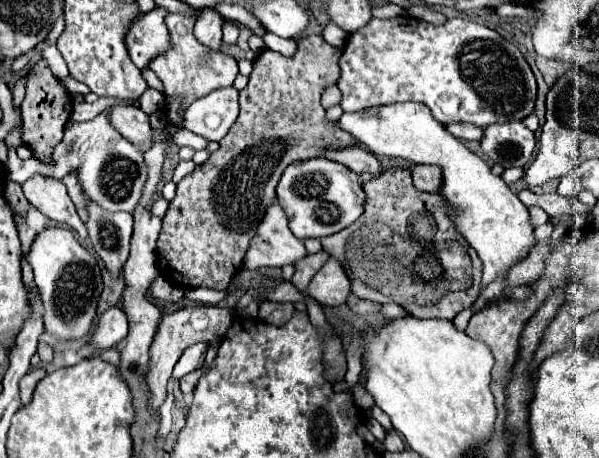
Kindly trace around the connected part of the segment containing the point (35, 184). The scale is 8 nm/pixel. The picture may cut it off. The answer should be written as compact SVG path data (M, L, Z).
M33 175L23 185L23 193L27 201L37 207L43 215L57 223L65 223L79 233L79 237L87 237L87 229L77 215L77 207L73 205L71 197L67 195L65 185L59 179Z

